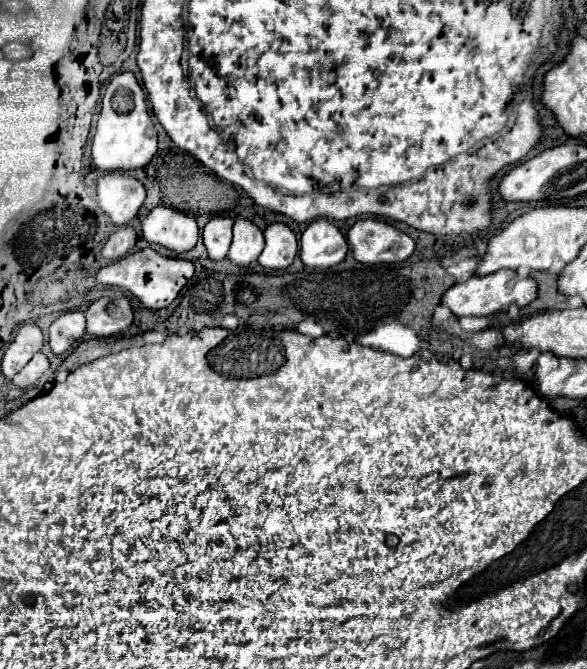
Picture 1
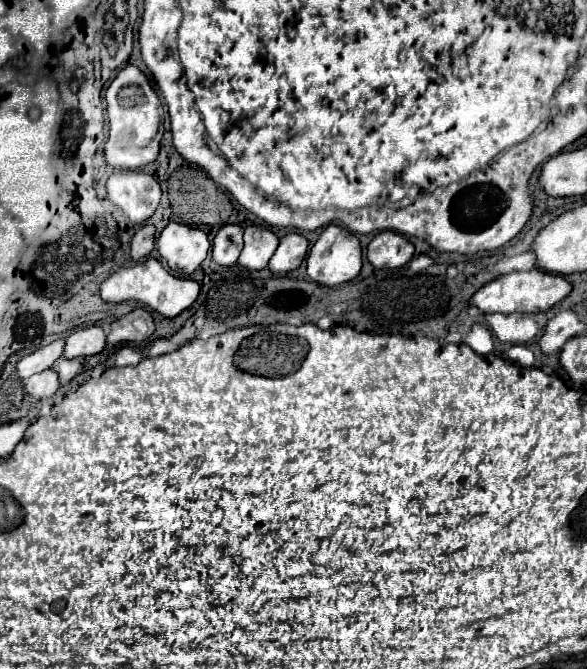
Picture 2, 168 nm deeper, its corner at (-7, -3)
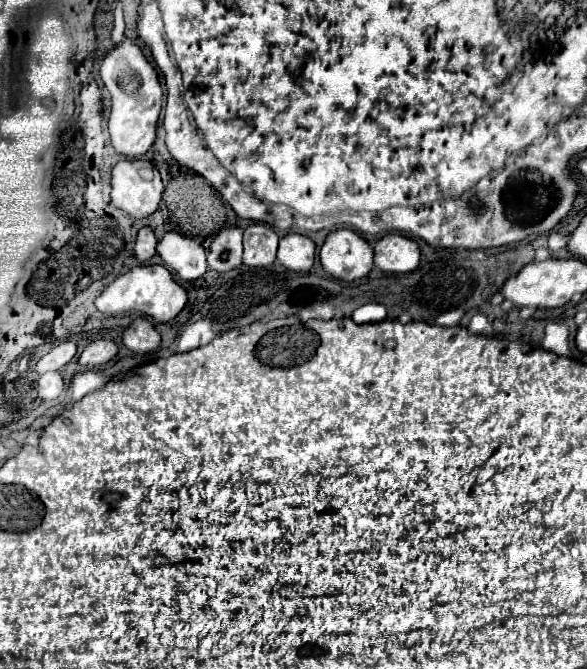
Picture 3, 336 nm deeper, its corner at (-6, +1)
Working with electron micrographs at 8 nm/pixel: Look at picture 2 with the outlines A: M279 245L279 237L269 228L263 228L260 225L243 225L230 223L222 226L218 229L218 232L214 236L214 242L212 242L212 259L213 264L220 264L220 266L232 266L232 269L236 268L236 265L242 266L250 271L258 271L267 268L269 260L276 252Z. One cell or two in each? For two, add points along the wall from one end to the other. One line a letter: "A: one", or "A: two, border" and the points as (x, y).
A: two, border (244, 228), (242, 235), (243, 246), (238, 255), (237, 264)

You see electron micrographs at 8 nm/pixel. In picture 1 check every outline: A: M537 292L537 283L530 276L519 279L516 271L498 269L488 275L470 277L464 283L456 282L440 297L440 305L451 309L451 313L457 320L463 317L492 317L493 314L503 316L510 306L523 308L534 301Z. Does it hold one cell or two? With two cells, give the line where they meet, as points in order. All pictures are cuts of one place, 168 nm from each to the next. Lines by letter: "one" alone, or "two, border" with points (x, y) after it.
A: one

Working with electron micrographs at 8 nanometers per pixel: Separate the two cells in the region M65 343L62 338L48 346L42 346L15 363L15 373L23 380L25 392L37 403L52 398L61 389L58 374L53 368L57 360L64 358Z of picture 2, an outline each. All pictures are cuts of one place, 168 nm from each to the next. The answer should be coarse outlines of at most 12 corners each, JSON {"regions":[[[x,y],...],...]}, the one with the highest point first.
{"regions":[[[64,340],[42,346],[15,363],[24,380],[64,358]],[[54,369],[23,380],[25,392],[37,403],[61,389]]]}

